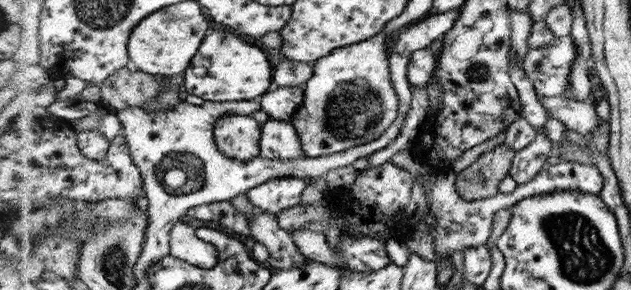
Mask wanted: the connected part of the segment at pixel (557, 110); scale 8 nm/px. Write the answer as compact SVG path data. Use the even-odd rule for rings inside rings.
M538 95L539 102L548 116L555 116L561 120L569 129L587 136L589 131L593 131L601 120L597 116L596 104L592 101L576 101L569 99L567 95L557 95L547 97Z

